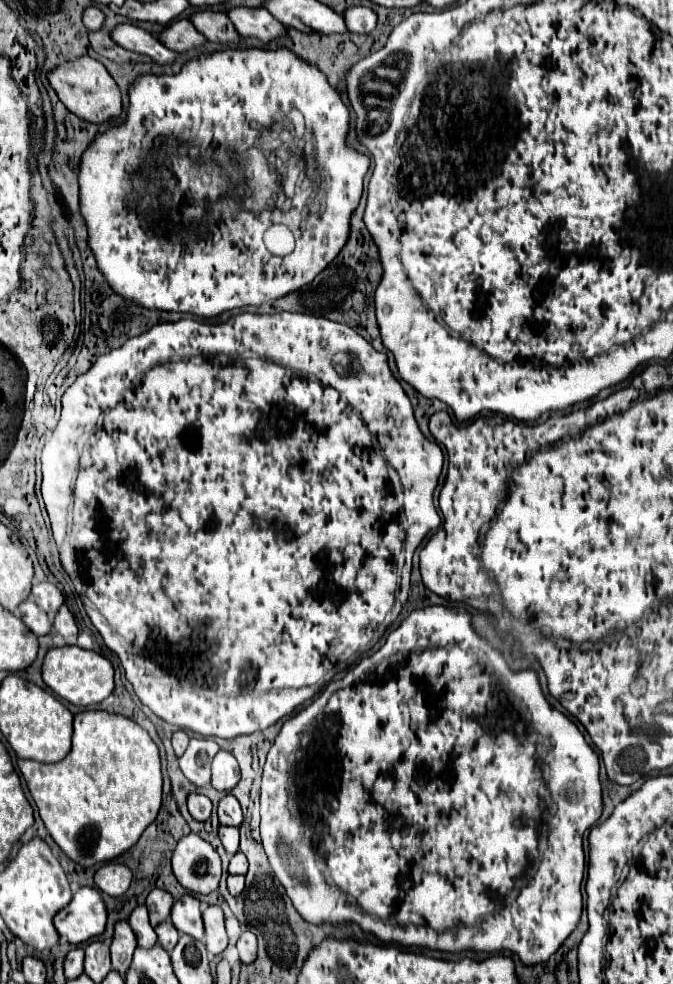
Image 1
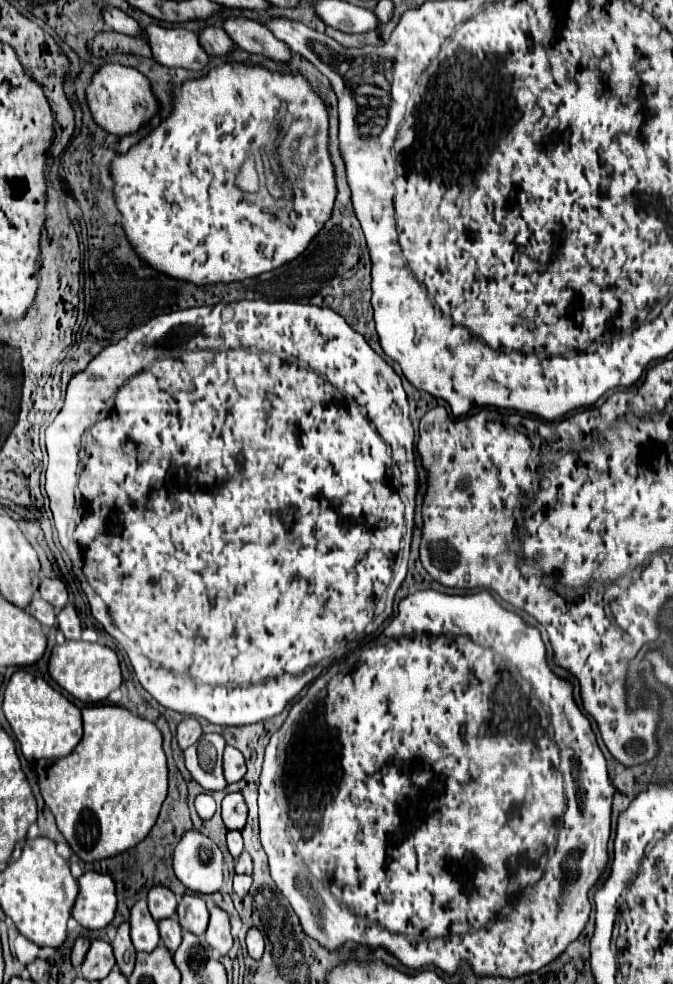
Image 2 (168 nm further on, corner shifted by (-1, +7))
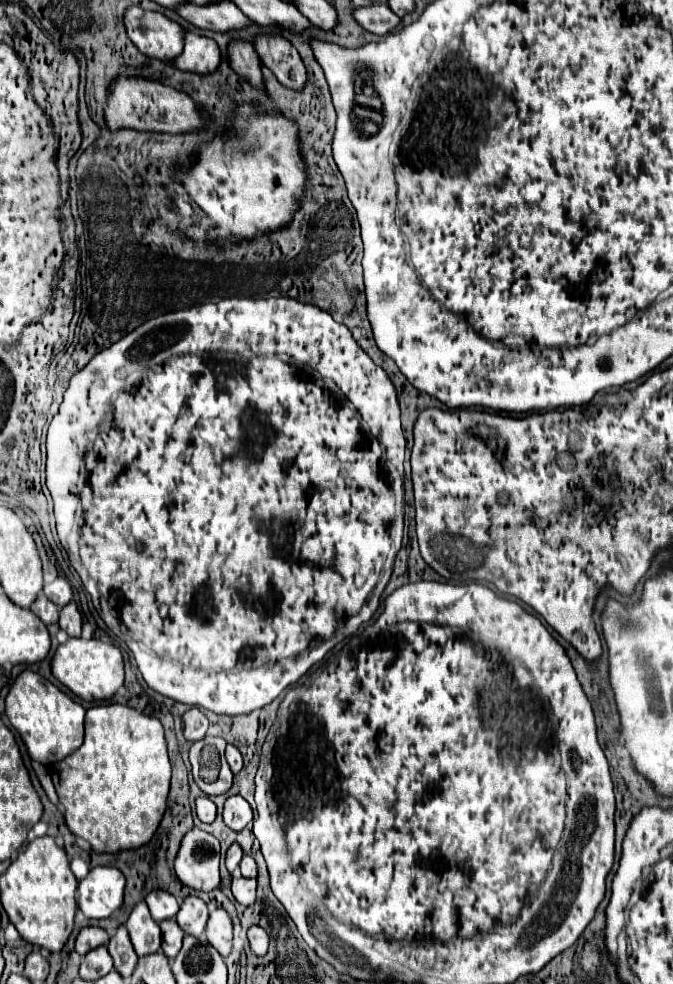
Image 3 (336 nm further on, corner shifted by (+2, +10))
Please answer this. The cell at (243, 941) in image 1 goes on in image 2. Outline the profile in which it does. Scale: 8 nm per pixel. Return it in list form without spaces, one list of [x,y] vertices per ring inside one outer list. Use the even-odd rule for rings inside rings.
[[[251,928],[247,932],[247,950],[249,950],[249,956],[255,958],[255,960],[259,960],[263,956],[265,940],[263,940],[263,934],[257,928]]]

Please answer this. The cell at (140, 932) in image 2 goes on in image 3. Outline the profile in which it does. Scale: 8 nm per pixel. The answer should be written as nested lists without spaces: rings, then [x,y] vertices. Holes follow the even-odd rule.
[[[144,901],[134,905],[134,909],[126,921],[126,929],[130,933],[130,939],[132,939],[132,945],[134,945],[134,951],[138,953],[138,957],[156,953],[160,949],[160,943],[162,943],[160,927],[150,917],[150,911]]]

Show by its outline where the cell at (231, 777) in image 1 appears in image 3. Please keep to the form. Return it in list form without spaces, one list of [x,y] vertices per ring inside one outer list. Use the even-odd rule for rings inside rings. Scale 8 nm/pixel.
[[[234,745],[226,747],[226,761],[228,761],[228,765],[230,765],[234,775],[242,769],[242,755],[240,755],[240,751]]]

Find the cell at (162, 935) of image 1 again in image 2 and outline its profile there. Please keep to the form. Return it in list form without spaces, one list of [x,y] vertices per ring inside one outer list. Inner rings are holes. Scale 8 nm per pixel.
[[[165,918],[159,922],[159,932],[161,932],[161,942],[167,946],[167,950],[175,952],[177,946],[181,944],[181,926],[175,918]]]

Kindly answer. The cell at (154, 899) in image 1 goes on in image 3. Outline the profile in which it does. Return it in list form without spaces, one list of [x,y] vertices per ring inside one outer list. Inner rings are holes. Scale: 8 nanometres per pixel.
[[[162,889],[150,891],[146,895],[146,903],[148,903],[152,919],[156,923],[160,923],[162,919],[172,919],[178,913],[178,901],[176,901],[176,897],[170,895],[168,891],[162,891]]]

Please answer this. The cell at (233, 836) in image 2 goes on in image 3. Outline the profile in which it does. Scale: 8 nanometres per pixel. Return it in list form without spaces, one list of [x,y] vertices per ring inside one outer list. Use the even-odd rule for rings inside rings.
[[[232,843],[226,851],[226,867],[230,873],[234,873],[238,869],[240,859],[242,859],[242,847],[238,843]]]

